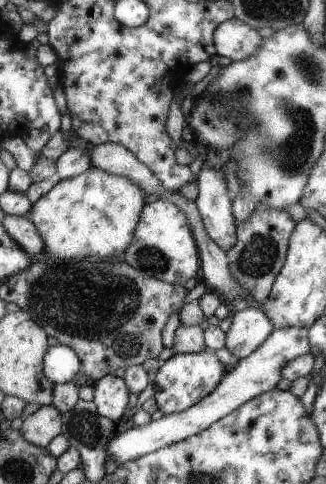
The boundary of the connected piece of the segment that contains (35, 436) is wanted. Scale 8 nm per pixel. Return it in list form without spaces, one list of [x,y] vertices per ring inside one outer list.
[[[53,404],[43,405],[22,420],[20,431],[31,444],[46,447],[63,430],[61,415]]]

